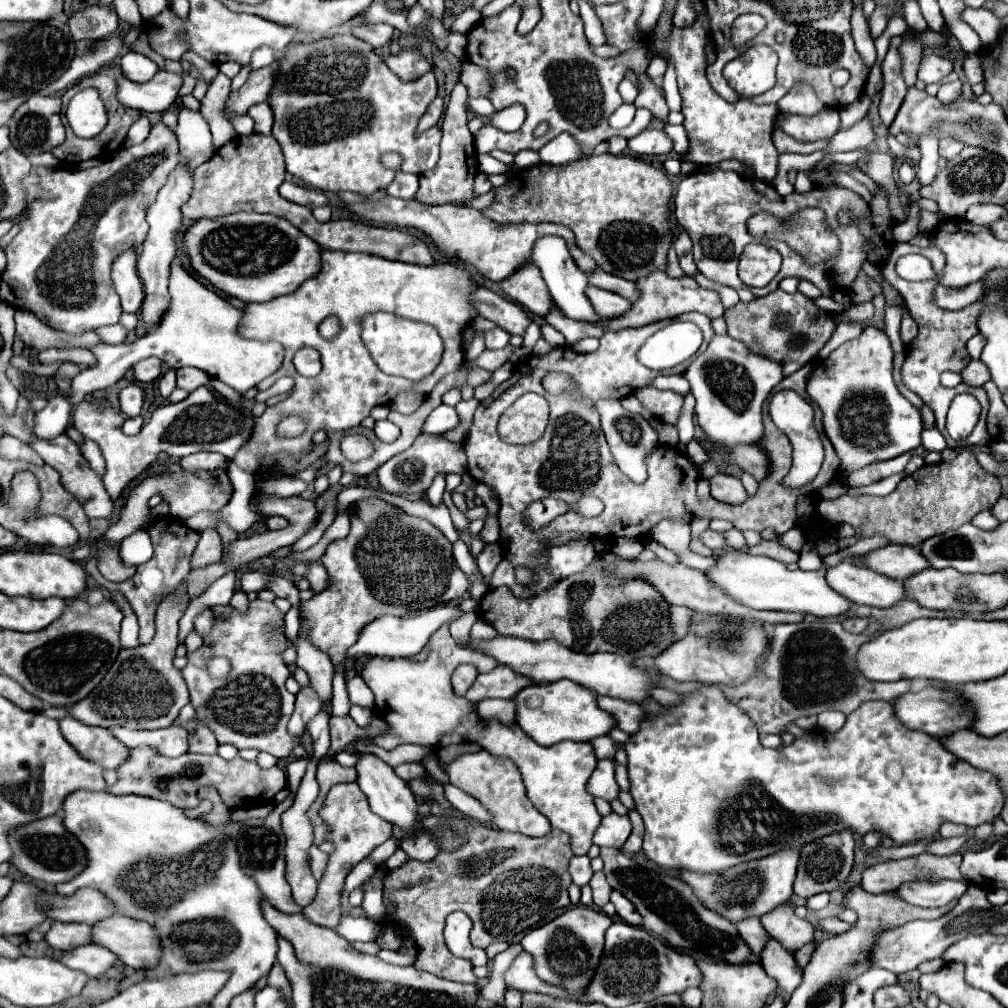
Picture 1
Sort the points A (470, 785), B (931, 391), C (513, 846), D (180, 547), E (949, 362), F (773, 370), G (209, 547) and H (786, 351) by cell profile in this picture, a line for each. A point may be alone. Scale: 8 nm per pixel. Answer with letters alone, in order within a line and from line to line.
A
B E
C
D
F
G
H

